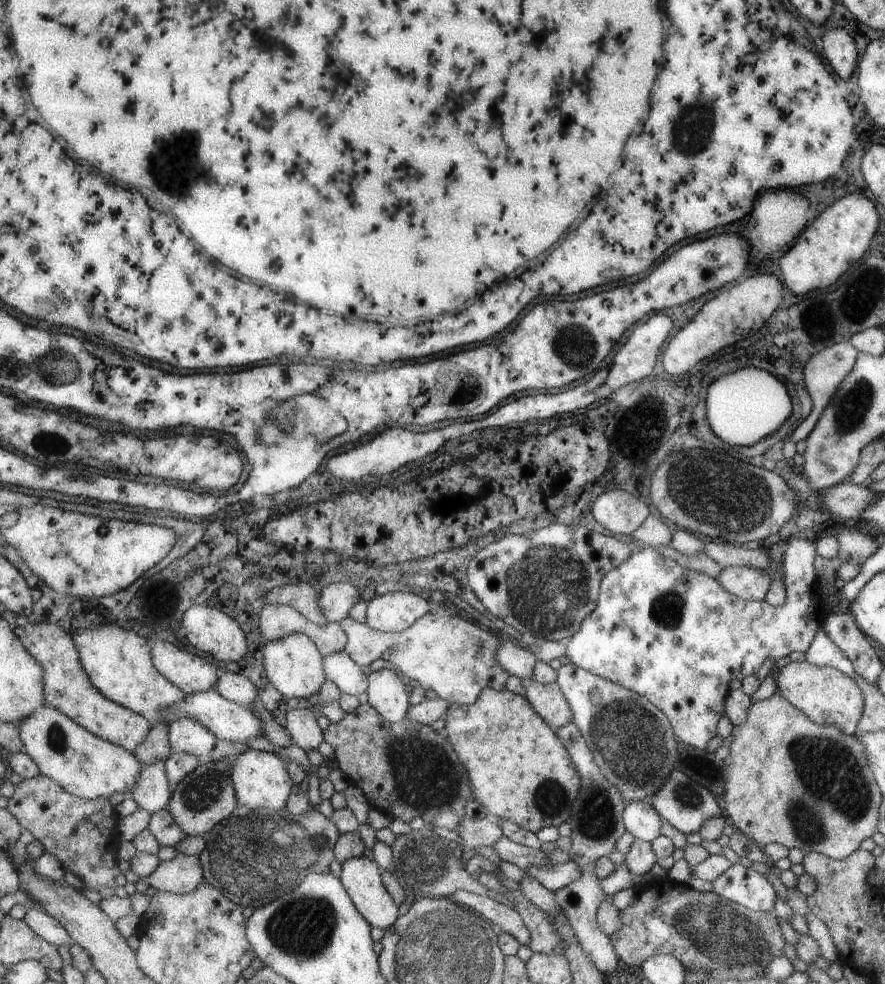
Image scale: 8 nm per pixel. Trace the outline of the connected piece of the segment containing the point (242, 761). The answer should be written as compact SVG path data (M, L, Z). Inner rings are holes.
M247 749L235 756L229 756L230 778L235 792L236 804L249 809L269 809L277 811L285 809L294 783L285 771L284 765L277 755L269 752Z

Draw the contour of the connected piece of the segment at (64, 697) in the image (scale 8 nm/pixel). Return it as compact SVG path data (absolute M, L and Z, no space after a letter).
M47 622L23 624L13 628L13 633L19 638L22 648L27 650L43 670L43 695L47 705L59 710L59 713L67 716L90 734L118 745L128 752L132 752L143 742L152 725L143 716L107 701L107 698L91 685L80 666L75 644L71 636L62 630L62 625Z

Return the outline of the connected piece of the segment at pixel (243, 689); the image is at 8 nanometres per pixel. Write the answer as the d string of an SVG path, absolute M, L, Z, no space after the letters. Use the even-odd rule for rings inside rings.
M220 672L219 675L214 689L222 698L245 707L258 698L257 690L245 676L231 672Z

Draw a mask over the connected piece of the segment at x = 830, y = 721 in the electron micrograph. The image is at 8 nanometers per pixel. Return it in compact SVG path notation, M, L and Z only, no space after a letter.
M791 661L778 671L776 691L807 719L817 725L834 725L842 734L853 735L862 714L862 695L853 679L832 667L819 667L806 661Z

